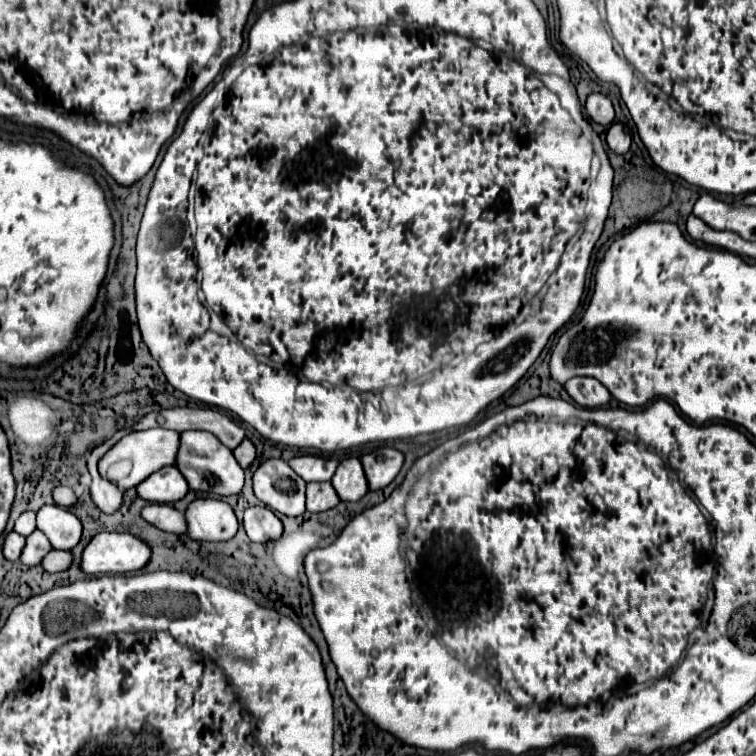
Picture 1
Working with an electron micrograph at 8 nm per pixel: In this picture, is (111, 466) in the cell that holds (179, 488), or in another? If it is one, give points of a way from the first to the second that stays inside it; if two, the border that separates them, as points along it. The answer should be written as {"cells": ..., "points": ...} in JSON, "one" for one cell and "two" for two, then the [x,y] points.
{"cells":"two","points":[[136,487],[143,480],[152,476],[153,472],[157,472],[157,470],[161,470],[165,466],[175,465]]}

